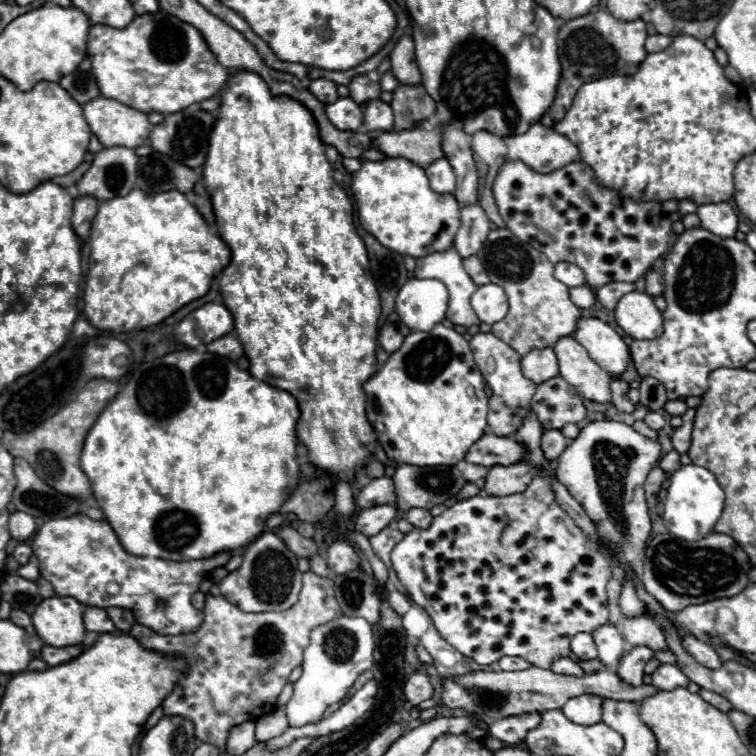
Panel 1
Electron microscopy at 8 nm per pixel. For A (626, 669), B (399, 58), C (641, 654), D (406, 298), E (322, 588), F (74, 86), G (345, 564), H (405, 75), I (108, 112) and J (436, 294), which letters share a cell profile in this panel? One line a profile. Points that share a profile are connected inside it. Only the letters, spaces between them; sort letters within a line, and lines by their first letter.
A C
B H
D J
E
F
G
I

